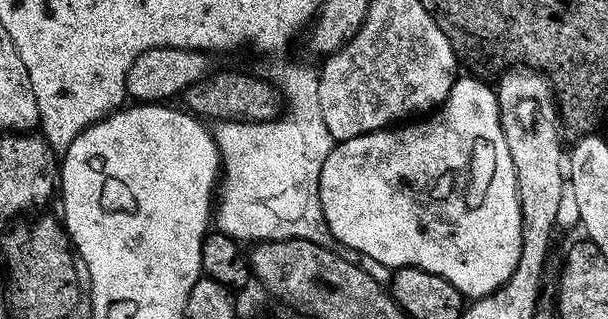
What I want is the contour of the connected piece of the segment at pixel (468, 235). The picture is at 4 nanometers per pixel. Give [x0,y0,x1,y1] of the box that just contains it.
[319,76,521,298]

